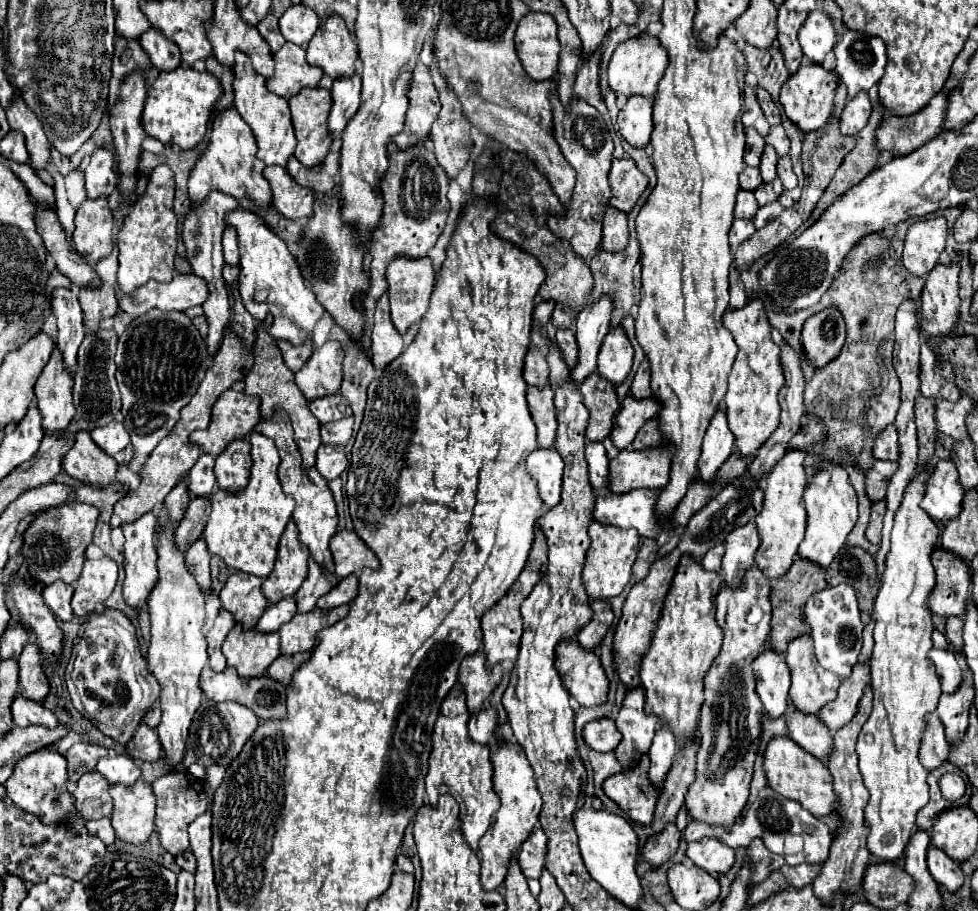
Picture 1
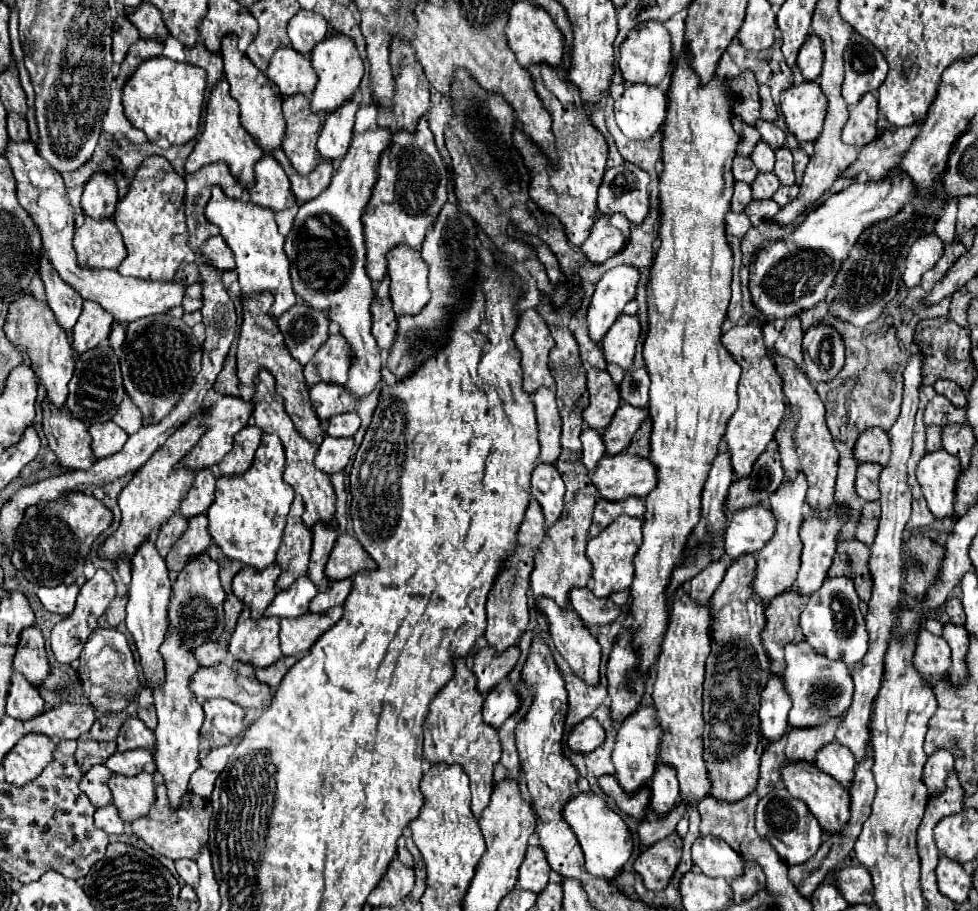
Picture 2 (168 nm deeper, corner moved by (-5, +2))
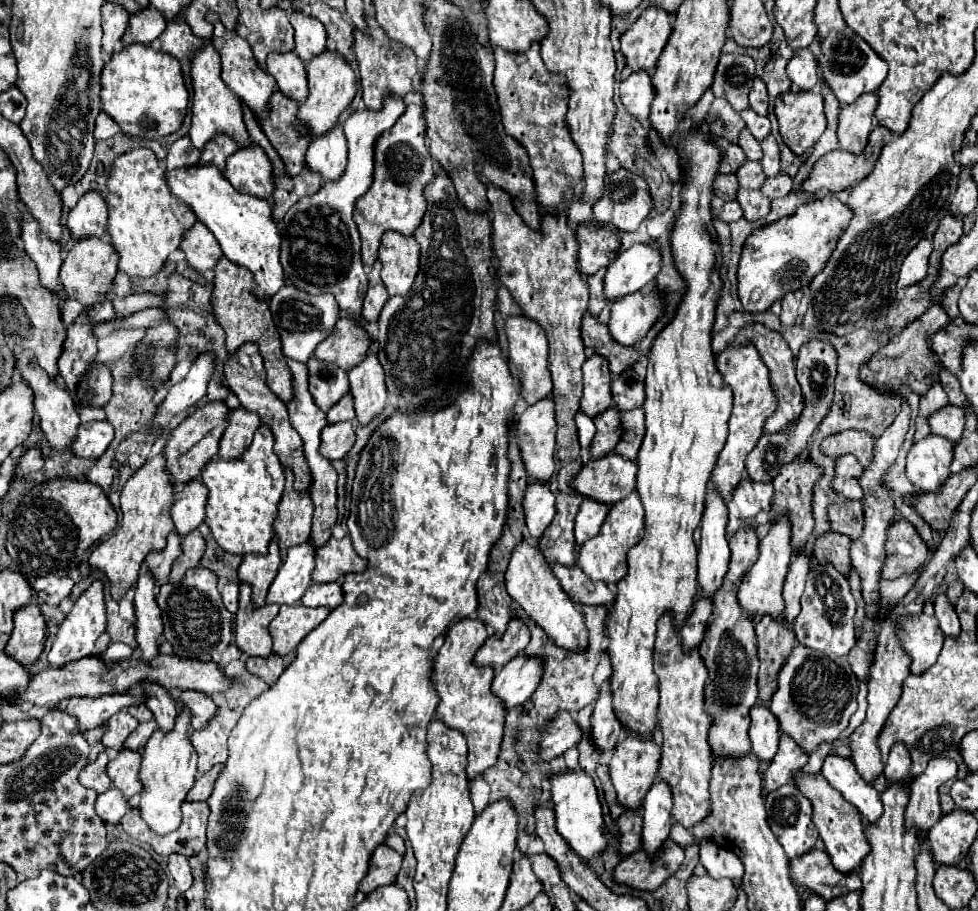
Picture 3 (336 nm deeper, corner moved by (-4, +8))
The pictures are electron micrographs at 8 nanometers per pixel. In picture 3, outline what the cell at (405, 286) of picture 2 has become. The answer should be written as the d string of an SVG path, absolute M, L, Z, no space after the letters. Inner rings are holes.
M387 231L379 245L379 261L383 263L381 279L389 295L405 297L419 273L419 243L413 237Z

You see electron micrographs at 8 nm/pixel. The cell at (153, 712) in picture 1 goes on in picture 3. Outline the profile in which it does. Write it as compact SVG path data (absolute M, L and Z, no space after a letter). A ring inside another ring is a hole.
M135 703L135 705L131 705L129 707L129 713L137 719L137 721L151 721L153 719L153 713L143 705L143 703Z

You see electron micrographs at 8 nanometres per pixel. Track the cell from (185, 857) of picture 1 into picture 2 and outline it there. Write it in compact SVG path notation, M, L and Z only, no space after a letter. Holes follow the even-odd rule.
M180 859L180 861L176 861L176 873L180 875L180 879L182 879L186 885L196 887L196 879L198 879L196 861L192 861L192 859Z

